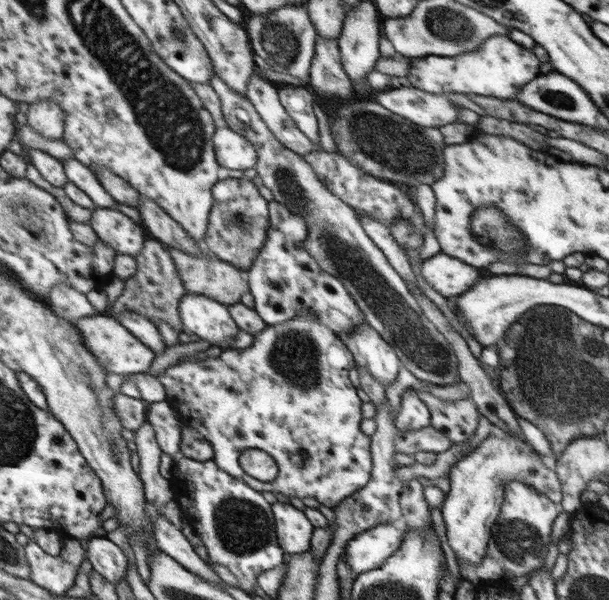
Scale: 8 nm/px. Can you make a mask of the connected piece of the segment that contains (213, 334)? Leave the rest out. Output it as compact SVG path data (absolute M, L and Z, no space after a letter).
M188 293L181 303L181 314L184 323L186 324L186 331L195 333L200 338L210 341L211 345L219 346L222 349L230 348L229 345L234 341L236 335L241 330L234 321L229 308L222 305L222 302L214 301L213 298L205 295L198 295L197 293Z

